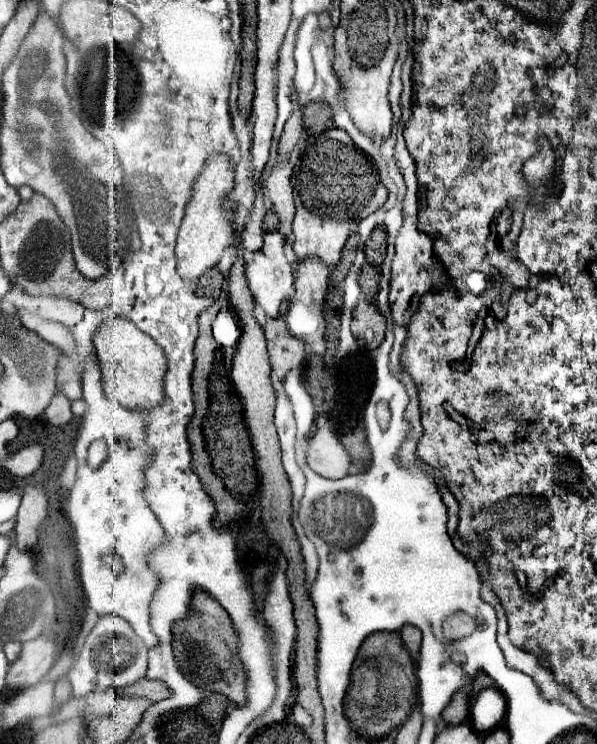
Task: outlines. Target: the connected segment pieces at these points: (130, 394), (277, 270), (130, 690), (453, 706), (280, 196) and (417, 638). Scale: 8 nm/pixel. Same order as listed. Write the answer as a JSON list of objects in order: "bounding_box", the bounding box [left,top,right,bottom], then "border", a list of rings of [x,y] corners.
[{"bounding_box":[94,318,164,410],"border":[[[124,318],[102,324],[94,334],[94,346],[102,366],[104,390],[110,398],[118,400],[128,410],[150,410],[164,400],[164,350],[160,350],[148,334],[138,330],[136,324]]]},{"bounding_box":[246,230,294,318],"border":[[[278,230],[276,232],[266,232],[264,248],[246,256],[248,286],[254,294],[256,304],[260,304],[270,318],[278,316],[280,302],[292,294],[292,286],[294,286],[294,272],[292,272],[292,266],[286,258],[286,246],[288,246],[288,238],[282,232],[278,232]]]},{"bounding_box":[118,678,172,702],"border":[[[142,678],[142,680],[134,682],[132,686],[118,690],[118,694],[122,694],[122,696],[142,696],[142,698],[150,698],[150,700],[158,702],[158,700],[172,696],[172,690],[168,690],[168,686],[164,686],[164,682]]]},{"bounding_box":[442,690,470,724],"border":[[[458,690],[458,692],[452,696],[452,702],[444,708],[442,718],[444,718],[446,724],[458,724],[458,722],[468,720],[468,716],[470,716],[468,694],[466,694],[464,690]]]},{"bounding_box":[264,158,294,224],"border":[[[278,158],[274,168],[270,170],[270,176],[264,180],[264,186],[268,188],[268,196],[274,204],[274,212],[280,218],[280,224],[290,224],[294,218],[294,200],[290,186],[292,168],[294,168],[292,160]]]},{"bounding_box":[400,626,422,662],"border":[[[404,626],[400,630],[400,636],[402,636],[402,642],[404,642],[404,648],[412,656],[412,662],[416,662],[418,660],[418,652],[420,652],[420,642],[422,642],[420,630],[414,628],[414,626]]]}]

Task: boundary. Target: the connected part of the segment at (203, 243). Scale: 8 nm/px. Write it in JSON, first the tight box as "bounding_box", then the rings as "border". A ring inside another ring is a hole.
{"bounding_box":[176,154,234,280],"border":[[[212,154],[198,174],[192,186],[192,198],[186,204],[186,216],[182,220],[176,244],[178,270],[184,278],[198,280],[204,272],[214,268],[220,260],[224,248],[234,244],[234,224],[230,222],[230,214],[222,208],[224,198],[234,188],[234,166],[228,154]]]}

